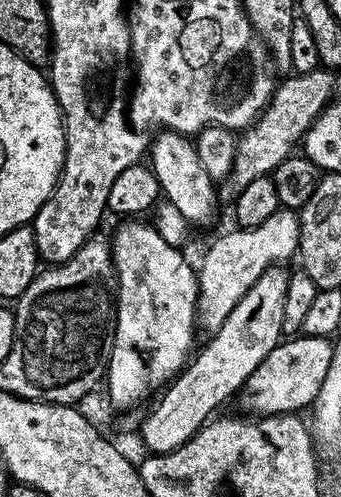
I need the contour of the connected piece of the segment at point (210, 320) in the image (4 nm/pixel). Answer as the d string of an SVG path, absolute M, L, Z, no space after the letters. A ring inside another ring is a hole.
M280 210L268 218L268 222L260 222L255 228L235 227L234 232L226 232L219 240L210 244L210 249L202 256L202 265L196 268L198 278L198 311L196 320L209 330L224 326L224 318L236 310L240 298L252 290L256 278L279 262L286 262L298 251L298 212Z

